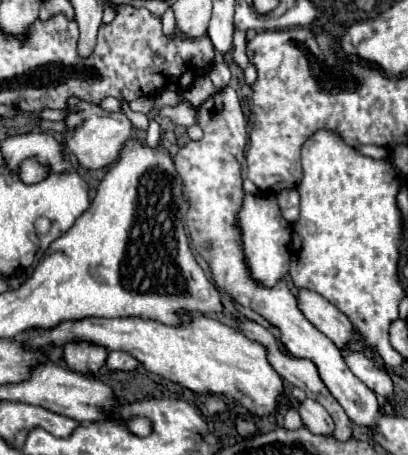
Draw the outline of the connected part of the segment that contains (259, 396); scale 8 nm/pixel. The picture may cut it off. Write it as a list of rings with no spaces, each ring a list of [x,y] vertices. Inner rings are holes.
[[[208,316],[186,318],[178,328],[144,318],[84,318],[58,324],[52,330],[44,330],[44,334],[32,332],[26,344],[30,348],[44,348],[72,340],[92,340],[94,344],[104,344],[108,350],[124,350],[136,356],[146,370],[196,394],[224,394],[256,418],[274,414],[284,396],[284,380],[268,362],[266,346]]]

